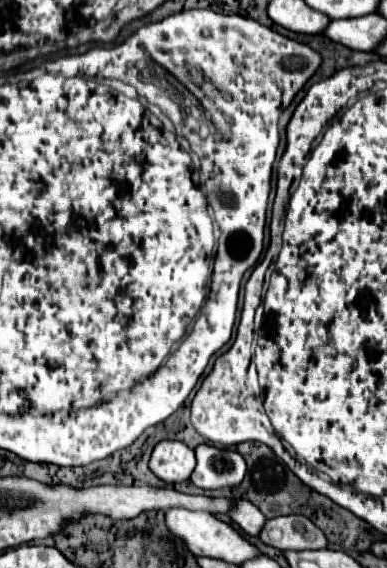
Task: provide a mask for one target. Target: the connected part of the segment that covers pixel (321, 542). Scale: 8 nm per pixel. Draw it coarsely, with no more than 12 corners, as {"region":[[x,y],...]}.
{"region":[[304,515],[268,519],[260,539],[280,551],[324,549]]}

